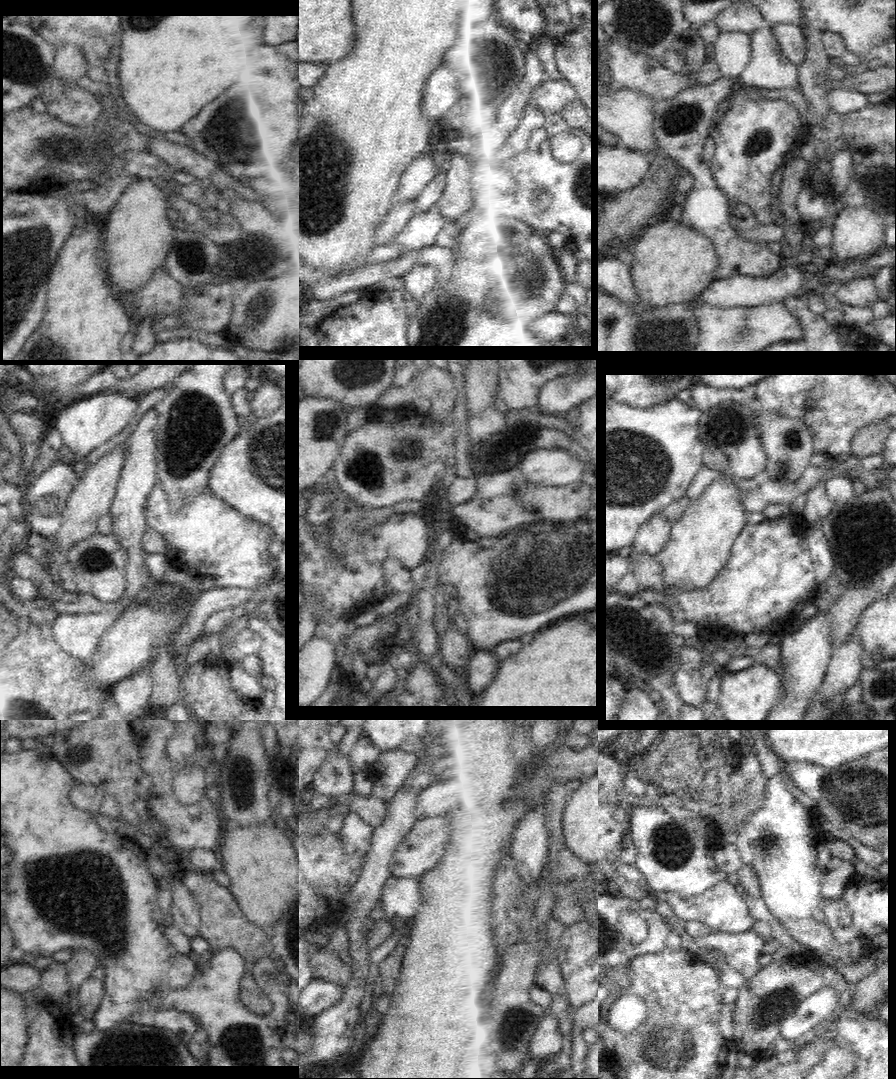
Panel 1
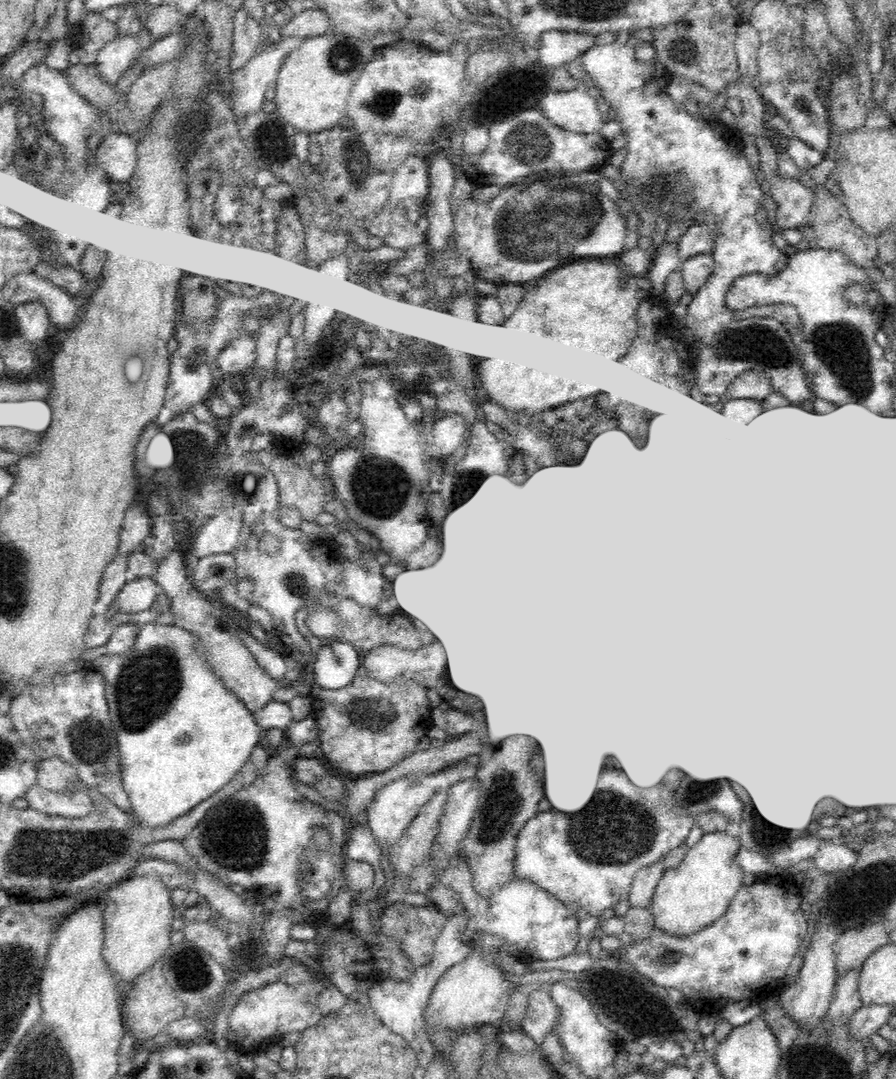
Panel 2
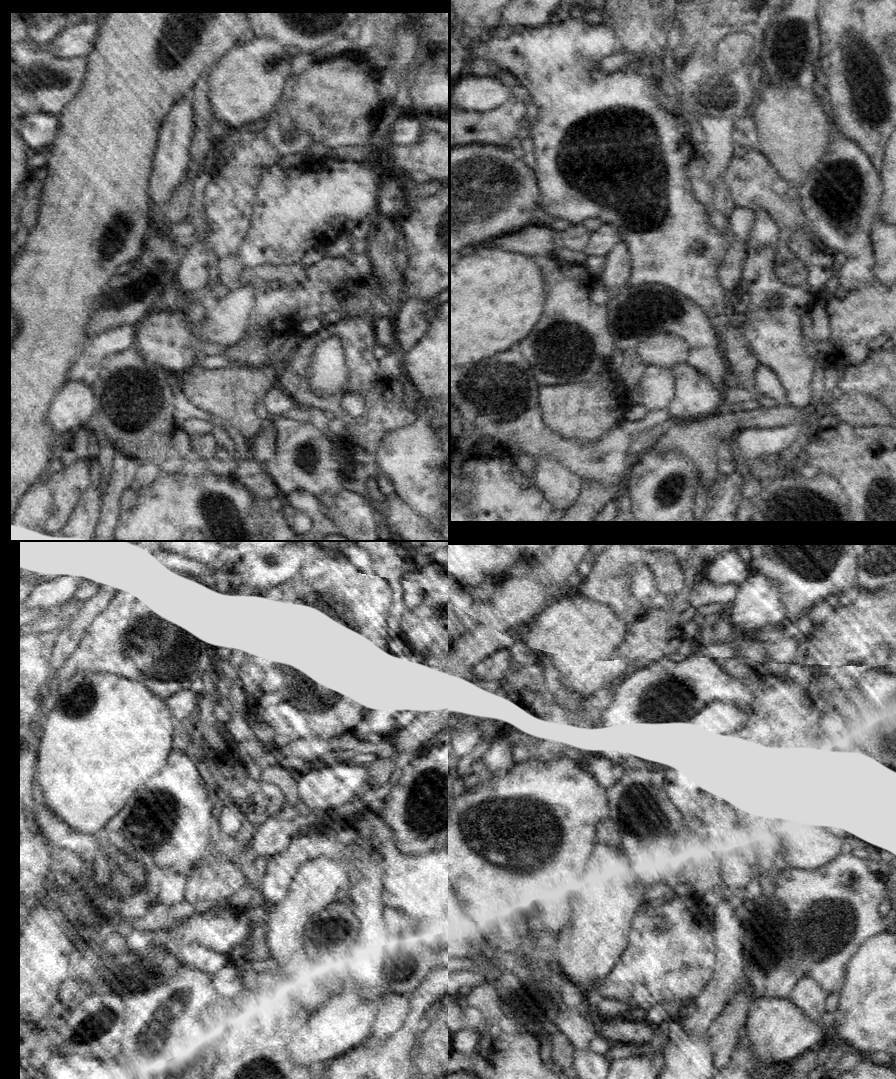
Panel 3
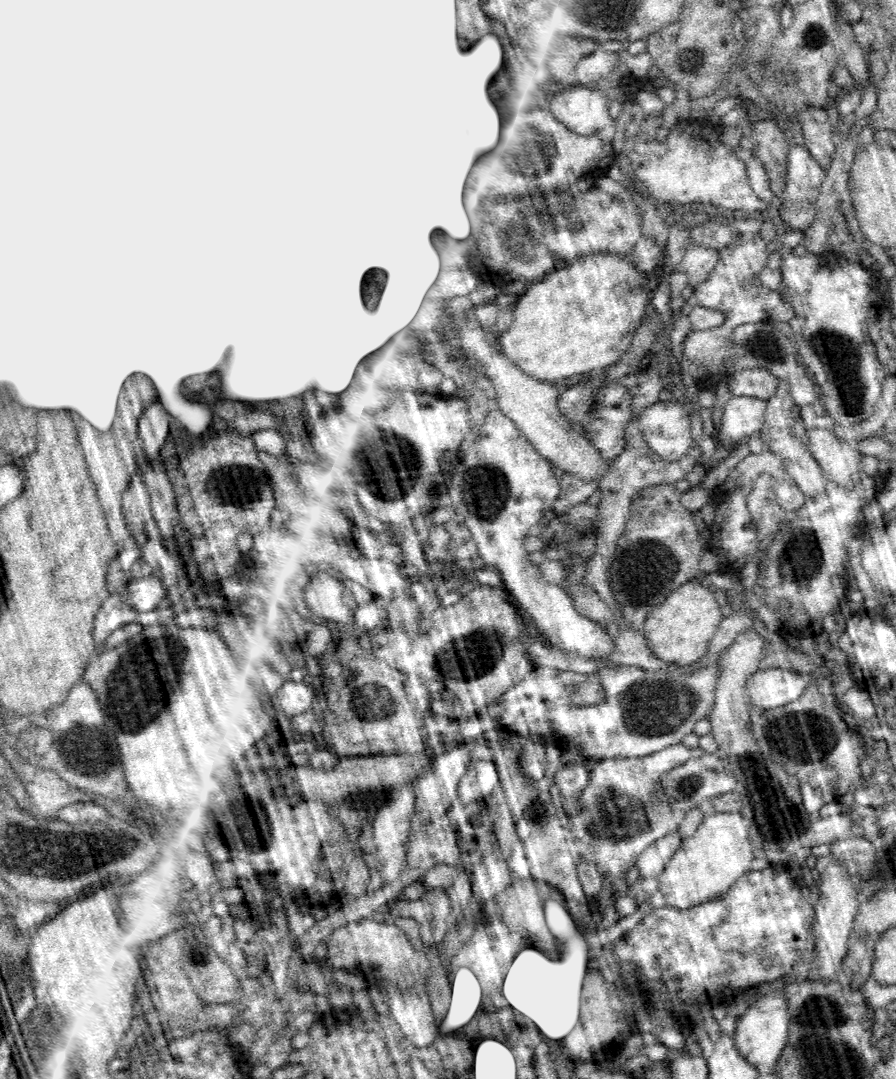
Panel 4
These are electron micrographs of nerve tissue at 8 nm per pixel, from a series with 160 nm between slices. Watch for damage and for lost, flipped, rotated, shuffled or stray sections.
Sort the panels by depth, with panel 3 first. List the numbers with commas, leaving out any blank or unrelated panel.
3, 1, 2, 4

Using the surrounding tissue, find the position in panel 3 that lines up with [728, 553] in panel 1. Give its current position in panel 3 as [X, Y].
[629, 933]

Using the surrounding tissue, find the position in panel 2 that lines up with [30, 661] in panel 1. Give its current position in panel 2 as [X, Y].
[343, 1026]

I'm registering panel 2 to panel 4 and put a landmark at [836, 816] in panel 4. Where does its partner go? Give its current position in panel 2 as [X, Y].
[830, 832]

